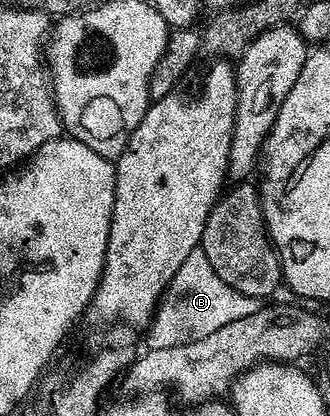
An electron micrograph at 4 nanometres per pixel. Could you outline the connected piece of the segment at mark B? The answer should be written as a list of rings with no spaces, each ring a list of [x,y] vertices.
[[[199,246],[192,250],[192,254],[188,254],[188,258],[184,258],[180,270],[176,270],[176,274],[170,279],[170,285],[162,293],[154,318],[145,333],[147,345],[150,348],[167,348],[186,344],[190,340],[208,338],[208,334],[220,330],[220,326],[228,326],[228,322],[236,322],[240,318],[248,318],[248,314],[256,314],[258,307],[258,298],[248,297],[239,290],[234,290],[212,270],[207,255]]]

